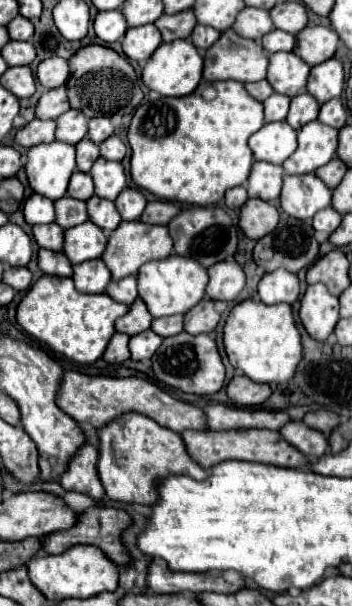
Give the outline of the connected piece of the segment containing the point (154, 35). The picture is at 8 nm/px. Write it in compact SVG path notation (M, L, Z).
M143 25L127 29L123 37L123 53L133 61L147 61L161 45L161 33L155 25Z

